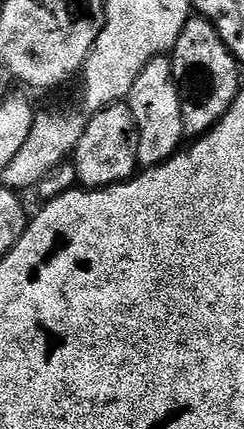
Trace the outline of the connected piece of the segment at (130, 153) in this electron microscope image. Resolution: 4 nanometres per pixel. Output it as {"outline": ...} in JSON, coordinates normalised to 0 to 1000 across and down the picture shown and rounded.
{"outline":[[[512,240],[451,245],[352,275],[357,294],[307,338],[299,382],[311,424],[344,441],[426,441],[533,422],[574,392],[561,371],[570,298]]]}

